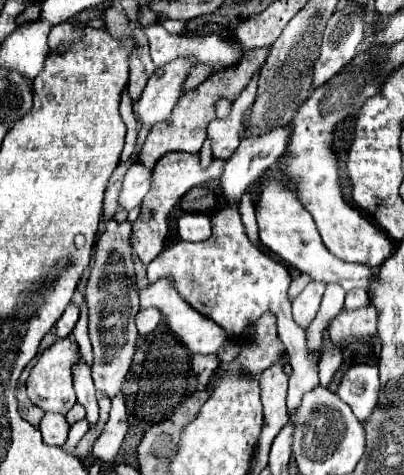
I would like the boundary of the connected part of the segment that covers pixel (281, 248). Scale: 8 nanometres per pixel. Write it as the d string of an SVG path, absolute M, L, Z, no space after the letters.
M262 179L260 185L260 195L256 203L256 219L260 227L260 241L276 253L284 263L290 263L298 271L308 273L314 281L324 281L324 283L338 283L346 291L362 287L368 287L368 281L372 277L372 269L366 265L354 265L354 263L344 263L336 259L328 249L324 249L320 241L320 233L314 225L312 215L304 209L304 205L296 199L296 195L280 181L280 179Z

